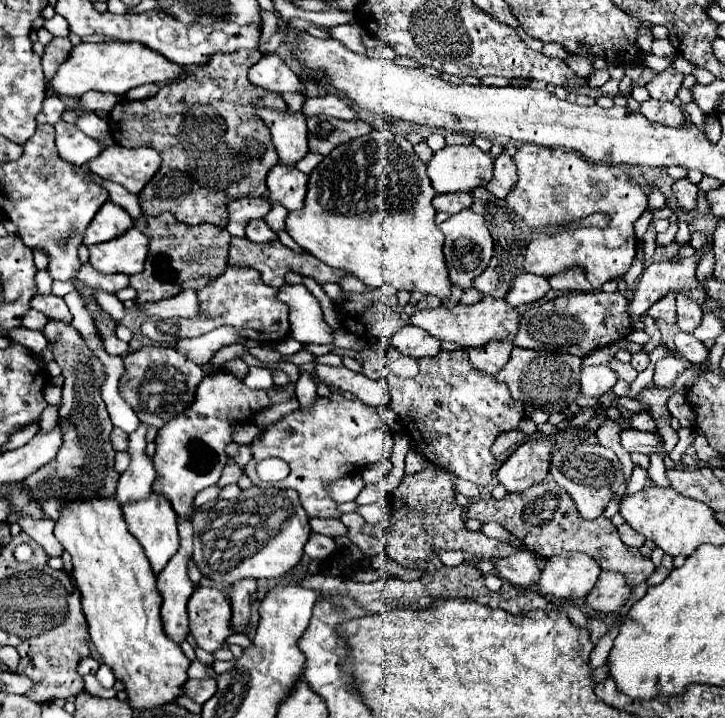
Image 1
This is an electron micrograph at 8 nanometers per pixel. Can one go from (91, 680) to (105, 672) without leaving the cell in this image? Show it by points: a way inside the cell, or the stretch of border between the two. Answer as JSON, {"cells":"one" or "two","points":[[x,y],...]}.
{"cells":"two","points":[[95,674],[96,678],[98,678],[103,688],[107,688],[107,690],[108,688],[113,688]]}

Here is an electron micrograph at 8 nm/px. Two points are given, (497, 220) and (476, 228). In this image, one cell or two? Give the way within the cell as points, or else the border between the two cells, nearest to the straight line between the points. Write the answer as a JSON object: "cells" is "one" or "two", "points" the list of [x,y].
{"cells":"two","points":[[470,208],[470,210],[484,217],[494,241],[492,259],[488,267],[481,273],[481,276],[478,276],[473,281],[473,287]]}

